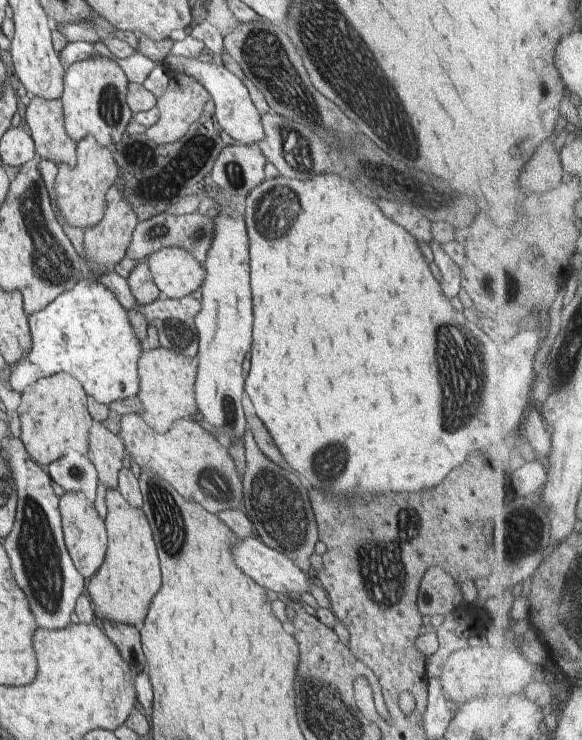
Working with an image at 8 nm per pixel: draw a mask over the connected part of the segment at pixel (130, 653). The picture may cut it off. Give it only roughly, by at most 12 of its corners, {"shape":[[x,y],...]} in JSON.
{"shape":[[103,620],[106,636],[132,666],[147,670],[139,628]]}

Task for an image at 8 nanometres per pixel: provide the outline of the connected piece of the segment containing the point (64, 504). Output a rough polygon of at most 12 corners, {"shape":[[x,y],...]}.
{"shape":[[66,492],[59,511],[70,558],[89,580],[108,534],[86,494]]}

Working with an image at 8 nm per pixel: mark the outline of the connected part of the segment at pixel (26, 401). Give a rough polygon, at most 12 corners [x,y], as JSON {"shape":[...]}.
{"shape":[[71,374],[27,386],[17,413],[43,468],[90,448],[94,420]]}

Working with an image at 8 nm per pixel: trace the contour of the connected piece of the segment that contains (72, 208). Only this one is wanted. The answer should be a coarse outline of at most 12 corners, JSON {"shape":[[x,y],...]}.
{"shape":[[88,136],[54,178],[58,212],[86,229],[104,218],[115,148]]}

